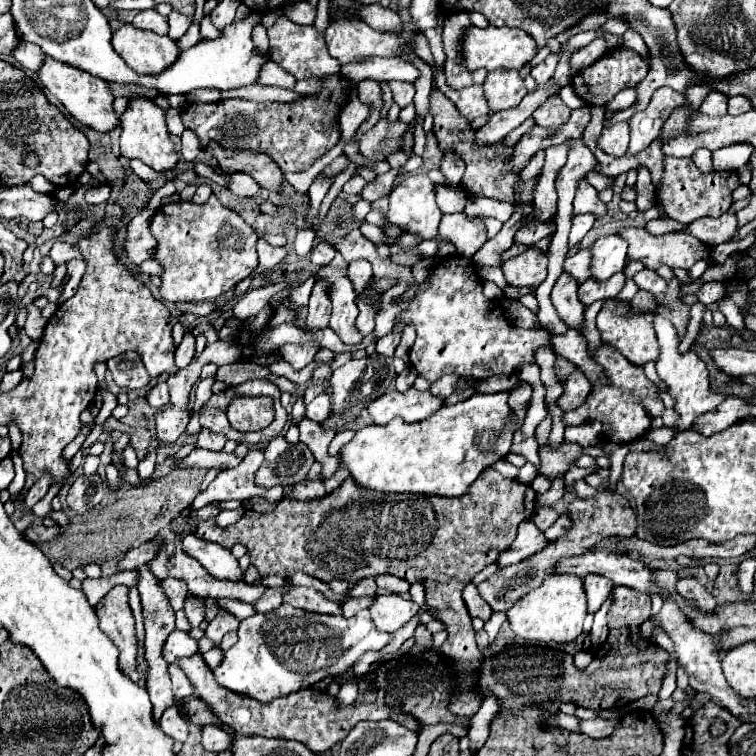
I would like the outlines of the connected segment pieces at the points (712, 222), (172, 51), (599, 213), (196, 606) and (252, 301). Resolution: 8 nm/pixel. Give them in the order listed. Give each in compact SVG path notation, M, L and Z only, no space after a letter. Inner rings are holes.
M723 213L719 219L697 219L689 223L685 233L697 237L705 245L719 245L725 241L731 241L735 229L737 229L737 219L733 213Z
M129 23L113 33L113 49L139 75L159 75L179 57L179 45L169 35L133 29Z
M583 179L577 187L577 195L575 195L575 215L581 215L581 213L591 213L595 215L595 219L601 219L607 215L607 205L599 199L597 195L597 189L593 189L587 179Z
M190 595L184 603L184 611L192 627L198 627L205 619L205 611L200 605L202 603L198 600L198 597L197 595Z
M287 279L278 284L269 284L256 288L247 293L241 300L236 301L233 307L233 317L241 321L257 315L267 304L271 296L284 290L288 285Z

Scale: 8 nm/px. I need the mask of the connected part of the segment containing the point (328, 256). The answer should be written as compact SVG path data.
M321 241L321 243L317 243L317 247L311 251L311 261L315 263L315 265L327 265L333 257L335 257L335 249L329 245L329 243L325 243L325 241Z

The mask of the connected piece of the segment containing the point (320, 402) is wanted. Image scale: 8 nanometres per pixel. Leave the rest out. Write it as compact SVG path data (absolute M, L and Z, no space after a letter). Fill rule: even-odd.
M323 393L318 395L309 405L306 405L305 416L317 423L322 423L331 415L330 409L330 399L331 397Z

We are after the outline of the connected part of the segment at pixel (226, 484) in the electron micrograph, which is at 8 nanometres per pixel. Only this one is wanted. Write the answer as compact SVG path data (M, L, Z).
M253 445L247 457L233 469L223 469L209 487L195 499L193 507L205 507L213 501L229 501L229 499L251 499L251 497L263 497L270 502L278 502L283 497L283 487L270 489L255 485L255 473L263 463L263 451L259 445Z

